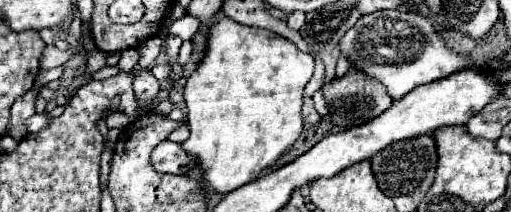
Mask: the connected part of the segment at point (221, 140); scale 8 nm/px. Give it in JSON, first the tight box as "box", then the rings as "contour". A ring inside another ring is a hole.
{"box":[182,18,314,194],"contour":[[[222,18],[210,24],[206,38],[206,52],[184,86],[190,138],[182,148],[198,160],[204,184],[210,190],[224,194],[252,182],[264,168],[270,168],[284,152],[288,152],[300,136],[302,94],[314,72],[314,58],[300,52],[290,40],[274,34],[272,30],[244,26],[232,18]]]}

